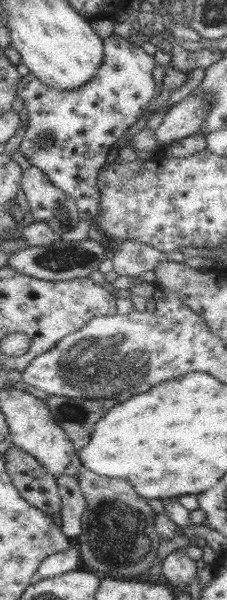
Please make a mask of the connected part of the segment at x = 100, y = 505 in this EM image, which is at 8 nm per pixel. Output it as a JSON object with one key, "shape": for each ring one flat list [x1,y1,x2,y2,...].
{"shape":[[83,464,79,467,76,477,88,504,88,509,83,513,82,533,73,540,79,549,80,559,85,565,91,566,93,572,103,572,99,578,115,576,115,578,130,580,131,576,148,572,157,557,157,548,162,539,155,530,154,516,156,513,151,506,127,479,112,479,108,476,96,475]]}

